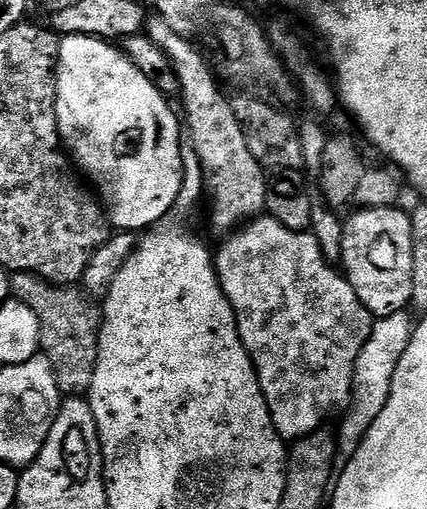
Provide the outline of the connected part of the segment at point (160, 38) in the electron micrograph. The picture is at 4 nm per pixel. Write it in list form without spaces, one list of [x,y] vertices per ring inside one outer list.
[[[157,16],[151,17],[144,26],[145,33],[160,46],[168,56],[178,77],[180,103],[186,109],[184,126],[192,132],[192,142],[200,156],[202,172],[206,175],[205,193],[210,198],[210,222],[222,233],[229,235],[259,217],[266,209],[267,171],[248,152],[248,140],[242,131],[240,120],[236,120],[234,103],[222,95],[220,87],[214,83],[215,71],[206,63],[205,58],[194,50],[194,42],[180,36],[164,24]]]

